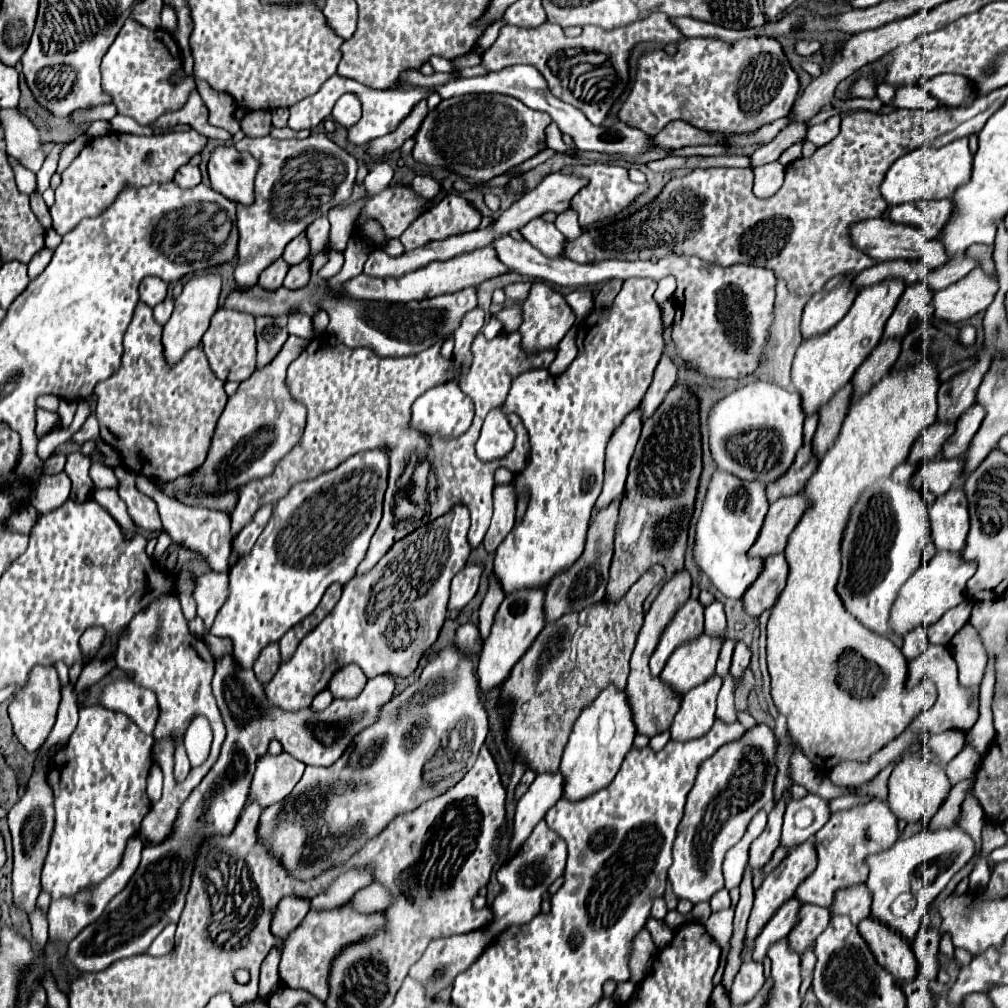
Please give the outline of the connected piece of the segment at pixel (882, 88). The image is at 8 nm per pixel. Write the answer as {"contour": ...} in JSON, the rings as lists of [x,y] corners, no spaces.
{"contour":[[[880,82],[880,84],[876,86],[876,96],[878,96],[886,106],[888,106],[890,100],[894,100],[894,86]]]}

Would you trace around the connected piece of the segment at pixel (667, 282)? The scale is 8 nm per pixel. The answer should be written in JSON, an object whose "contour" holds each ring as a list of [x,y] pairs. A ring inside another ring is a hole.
{"contour":[[[674,276],[662,278],[662,280],[658,282],[658,290],[654,292],[654,300],[662,306],[662,304],[674,294],[674,290],[676,290],[676,280],[674,280]]]}

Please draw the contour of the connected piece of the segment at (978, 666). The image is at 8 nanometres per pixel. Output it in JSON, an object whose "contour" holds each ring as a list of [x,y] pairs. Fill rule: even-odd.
{"contour":[[[966,624],[950,642],[952,656],[958,664],[958,680],[964,688],[980,690],[984,670],[986,670],[986,650],[980,642],[978,632]]]}

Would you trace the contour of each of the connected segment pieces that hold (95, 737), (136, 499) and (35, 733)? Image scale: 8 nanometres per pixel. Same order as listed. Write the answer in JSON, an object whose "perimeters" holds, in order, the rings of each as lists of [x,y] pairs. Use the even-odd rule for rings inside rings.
{"perimeters":[[[[100,704],[80,708],[80,722],[74,734],[70,736],[68,744],[52,756],[48,768],[48,784],[54,792],[56,826],[42,870],[42,890],[48,892],[52,900],[74,898],[82,890],[98,886],[122,862],[126,842],[138,836],[140,822],[150,810],[146,778],[152,766],[152,744],[154,738],[146,736],[128,716],[110,712]]],[[[124,465],[115,468],[114,473],[119,480],[117,492],[126,502],[130,518],[138,528],[162,530],[162,520],[158,520],[158,508],[154,508],[154,500],[150,500],[150,496],[142,496],[142,492],[134,488],[134,480],[138,476],[122,466]]],[[[34,666],[26,688],[22,688],[14,694],[14,700],[8,706],[8,714],[10,714],[16,738],[22,742],[22,746],[29,753],[39,753],[40,746],[48,738],[48,734],[56,722],[60,698],[61,685],[54,666]]]]}

